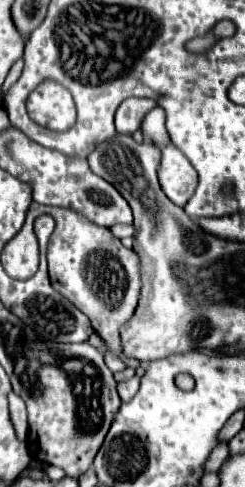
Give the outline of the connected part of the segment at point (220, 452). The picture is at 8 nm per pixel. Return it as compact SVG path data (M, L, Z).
M227 441L225 443L219 443L215 449L213 449L213 455L209 457L209 463L205 465L207 471L217 471L221 469L221 465L227 461L229 457L229 447L227 447Z

